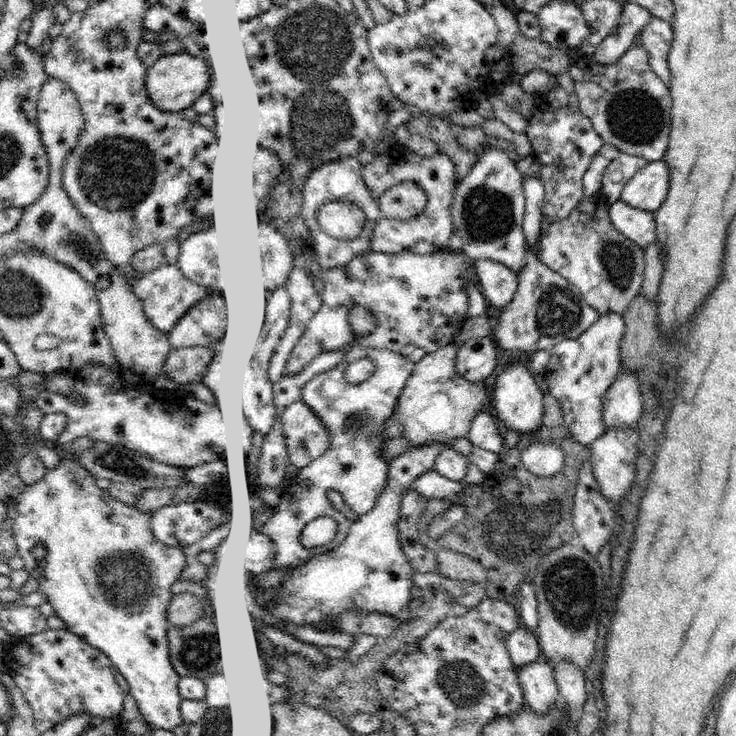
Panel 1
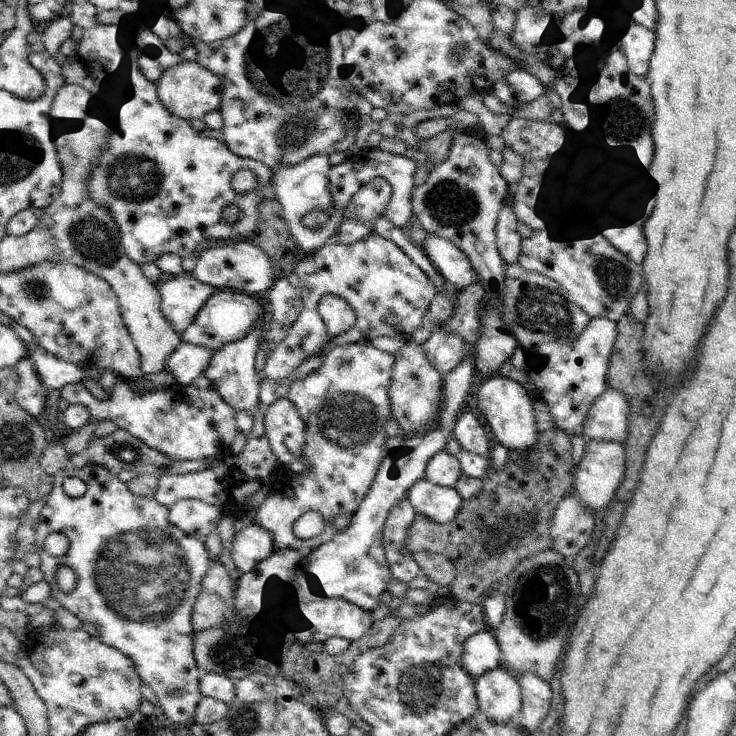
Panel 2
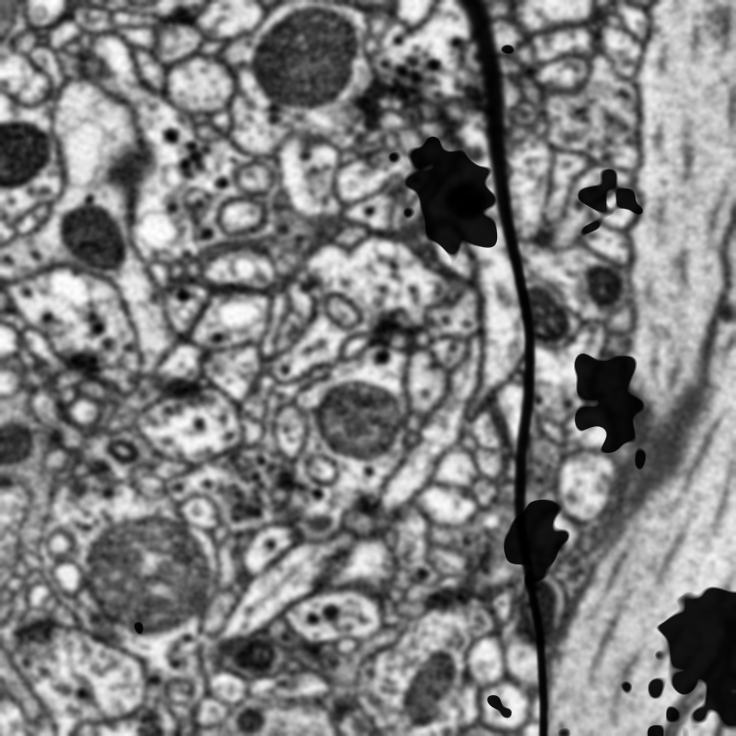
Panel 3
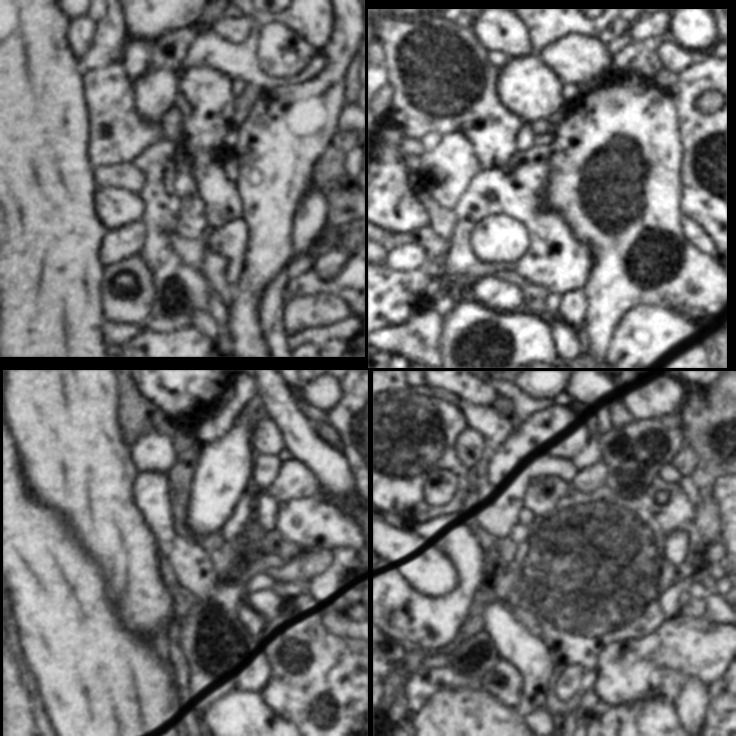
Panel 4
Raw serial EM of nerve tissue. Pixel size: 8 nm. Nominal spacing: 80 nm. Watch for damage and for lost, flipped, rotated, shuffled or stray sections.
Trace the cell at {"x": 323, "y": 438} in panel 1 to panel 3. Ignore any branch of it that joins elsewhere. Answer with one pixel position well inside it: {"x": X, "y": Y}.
{"x": 291, "y": 427}

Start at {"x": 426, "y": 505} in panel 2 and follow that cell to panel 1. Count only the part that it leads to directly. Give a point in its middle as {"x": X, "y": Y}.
{"x": 432, "y": 485}

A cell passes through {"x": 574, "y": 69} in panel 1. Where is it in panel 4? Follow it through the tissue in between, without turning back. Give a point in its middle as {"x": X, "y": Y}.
{"x": 117, "y": 134}

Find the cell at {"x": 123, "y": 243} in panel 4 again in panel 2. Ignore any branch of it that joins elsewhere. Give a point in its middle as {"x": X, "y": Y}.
{"x": 629, "y": 239}

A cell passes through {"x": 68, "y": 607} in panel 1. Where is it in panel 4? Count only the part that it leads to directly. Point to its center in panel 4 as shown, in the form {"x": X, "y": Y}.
{"x": 594, "y": 570}

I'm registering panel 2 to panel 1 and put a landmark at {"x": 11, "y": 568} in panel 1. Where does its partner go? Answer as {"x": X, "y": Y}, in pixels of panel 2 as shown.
{"x": 32, "y": 564}

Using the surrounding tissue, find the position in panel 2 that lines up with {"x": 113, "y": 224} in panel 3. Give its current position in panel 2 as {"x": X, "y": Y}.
{"x": 107, "y": 225}

